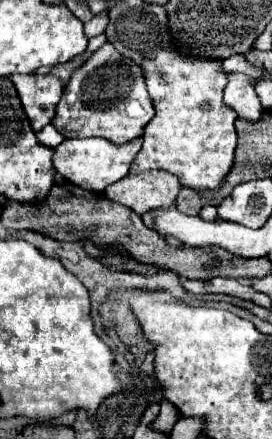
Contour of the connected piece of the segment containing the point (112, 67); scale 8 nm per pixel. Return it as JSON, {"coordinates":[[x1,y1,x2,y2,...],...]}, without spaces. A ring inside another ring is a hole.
{"coordinates":[[104,43,82,67,72,73,52,123,66,139,104,137,112,143,126,143,128,139,140,137,152,117,154,107,146,91,142,67,120,55,112,43]]}

